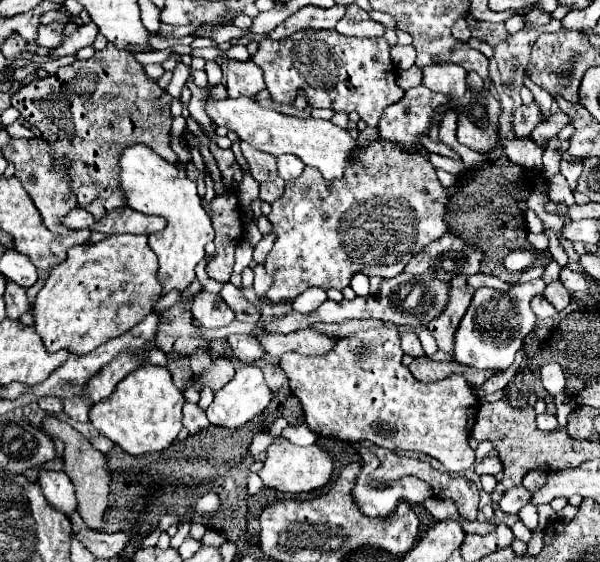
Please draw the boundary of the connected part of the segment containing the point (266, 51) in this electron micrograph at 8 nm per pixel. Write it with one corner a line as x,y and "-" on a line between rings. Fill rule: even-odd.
305,29
281,41
261,39
253,61
263,69
273,101
291,103
297,91
303,89
311,107
355,111
367,125
377,127
383,109
403,97
403,89
395,83
389,51
391,47
383,37
359,39
345,37
335,29

